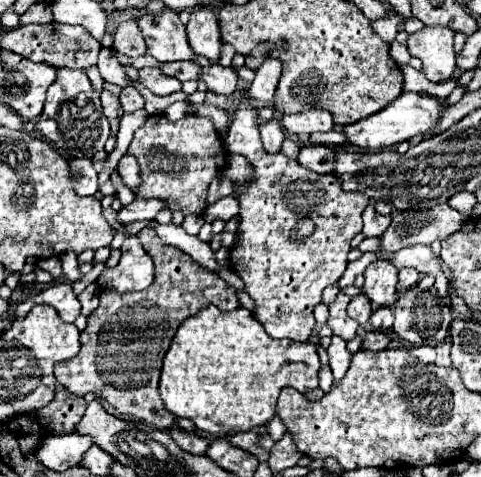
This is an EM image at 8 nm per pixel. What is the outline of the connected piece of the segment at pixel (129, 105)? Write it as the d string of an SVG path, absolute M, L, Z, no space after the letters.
M131 86L123 88L123 94L121 94L119 100L121 100L121 106L123 106L125 112L135 112L135 110L145 106L145 98L141 96L141 92L131 88Z

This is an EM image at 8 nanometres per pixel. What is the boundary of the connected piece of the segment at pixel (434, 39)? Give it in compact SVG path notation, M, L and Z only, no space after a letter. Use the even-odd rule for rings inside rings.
M425 26L423 30L409 34L407 46L411 56L417 56L423 62L423 74L429 82L449 80L455 72L455 52L453 36L441 26Z

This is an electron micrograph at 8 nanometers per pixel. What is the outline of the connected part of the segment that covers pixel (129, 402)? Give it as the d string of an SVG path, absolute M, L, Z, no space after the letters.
M145 228L137 236L155 262L153 284L143 292L101 292L101 304L89 314L87 328L81 332L81 352L77 358L57 366L55 378L77 396L91 392L101 396L119 414L129 414L157 430L167 430L175 416L165 408L157 386L163 358L179 324L209 304L219 310L233 310L239 306L239 300L233 286L201 268L189 254L163 244L153 228Z

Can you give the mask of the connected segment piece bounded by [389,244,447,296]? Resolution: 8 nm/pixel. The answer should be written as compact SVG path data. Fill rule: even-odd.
M405 246L399 252L395 252L395 256L389 260L395 268L415 268L421 274L431 274L437 278L435 288L439 290L441 296L447 296L447 278L439 268L439 260L433 256L429 246Z

